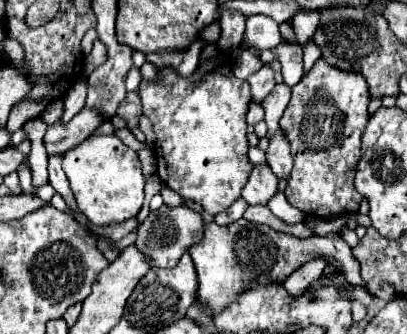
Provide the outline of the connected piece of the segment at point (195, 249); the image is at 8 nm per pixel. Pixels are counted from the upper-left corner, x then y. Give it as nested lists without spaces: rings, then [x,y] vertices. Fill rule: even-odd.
[[[239,218],[229,226],[205,224],[205,238],[199,244],[189,248],[197,270],[197,300],[211,314],[219,314],[229,304],[233,304],[241,292],[249,290],[253,284],[281,284],[295,268],[305,264],[309,258],[325,254],[337,262],[337,270],[347,278],[349,284],[363,284],[359,276],[359,262],[353,258],[349,244],[341,236],[313,236],[307,240],[295,238],[291,234],[283,234],[271,230],[269,226],[261,226]]]

